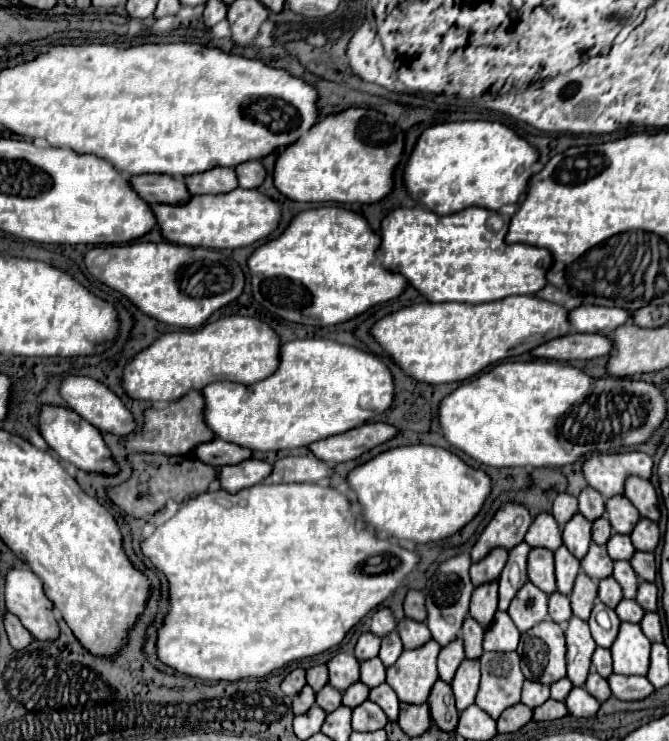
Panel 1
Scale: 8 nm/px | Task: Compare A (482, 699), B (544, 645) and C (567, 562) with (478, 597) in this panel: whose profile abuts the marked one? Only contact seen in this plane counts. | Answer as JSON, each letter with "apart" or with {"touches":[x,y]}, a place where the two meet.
{"A":"apart","B":"apart","C":"apart"}

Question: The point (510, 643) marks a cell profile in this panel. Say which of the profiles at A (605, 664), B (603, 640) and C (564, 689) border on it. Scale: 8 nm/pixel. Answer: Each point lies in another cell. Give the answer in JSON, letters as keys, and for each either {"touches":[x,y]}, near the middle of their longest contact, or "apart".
{"A":"apart","B":"apart","C":"apart"}

